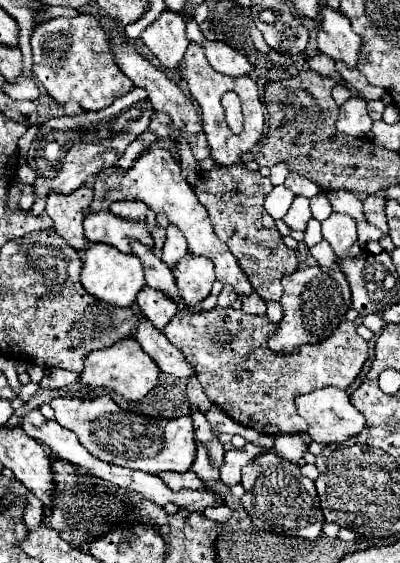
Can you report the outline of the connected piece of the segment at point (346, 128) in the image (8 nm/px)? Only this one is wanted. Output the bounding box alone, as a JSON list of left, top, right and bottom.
[336,96,372,138]

